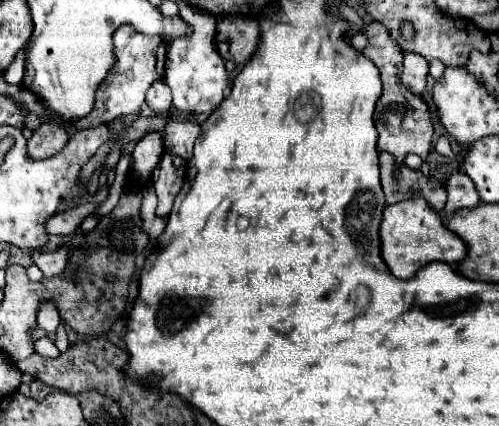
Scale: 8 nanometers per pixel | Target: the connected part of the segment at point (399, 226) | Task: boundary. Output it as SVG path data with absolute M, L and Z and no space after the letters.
M410 197L400 203L388 205L384 209L384 219L380 225L382 239L382 259L386 259L388 269L398 279L412 279L418 269L422 269L430 261L444 261L450 265L458 265L464 259L464 241L458 235L452 235L448 227L442 223L440 215L424 203L424 197Z

